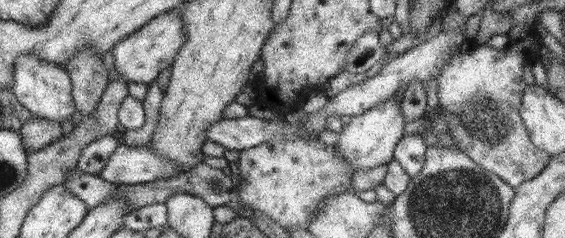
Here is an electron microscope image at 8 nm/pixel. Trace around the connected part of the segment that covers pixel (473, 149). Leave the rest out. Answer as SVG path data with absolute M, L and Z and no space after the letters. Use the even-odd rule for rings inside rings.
M526 25L512 26L508 34L513 39L506 48L497 49L488 44L473 44L471 51L456 53L437 76L437 95L440 109L446 115L446 123L458 149L474 163L482 166L482 169L496 174L506 185L516 190L522 183L536 178L546 169L549 155L534 147L520 115L522 95L527 85L524 77L525 64L534 60L537 42L540 42L540 46L543 42L536 30Z

